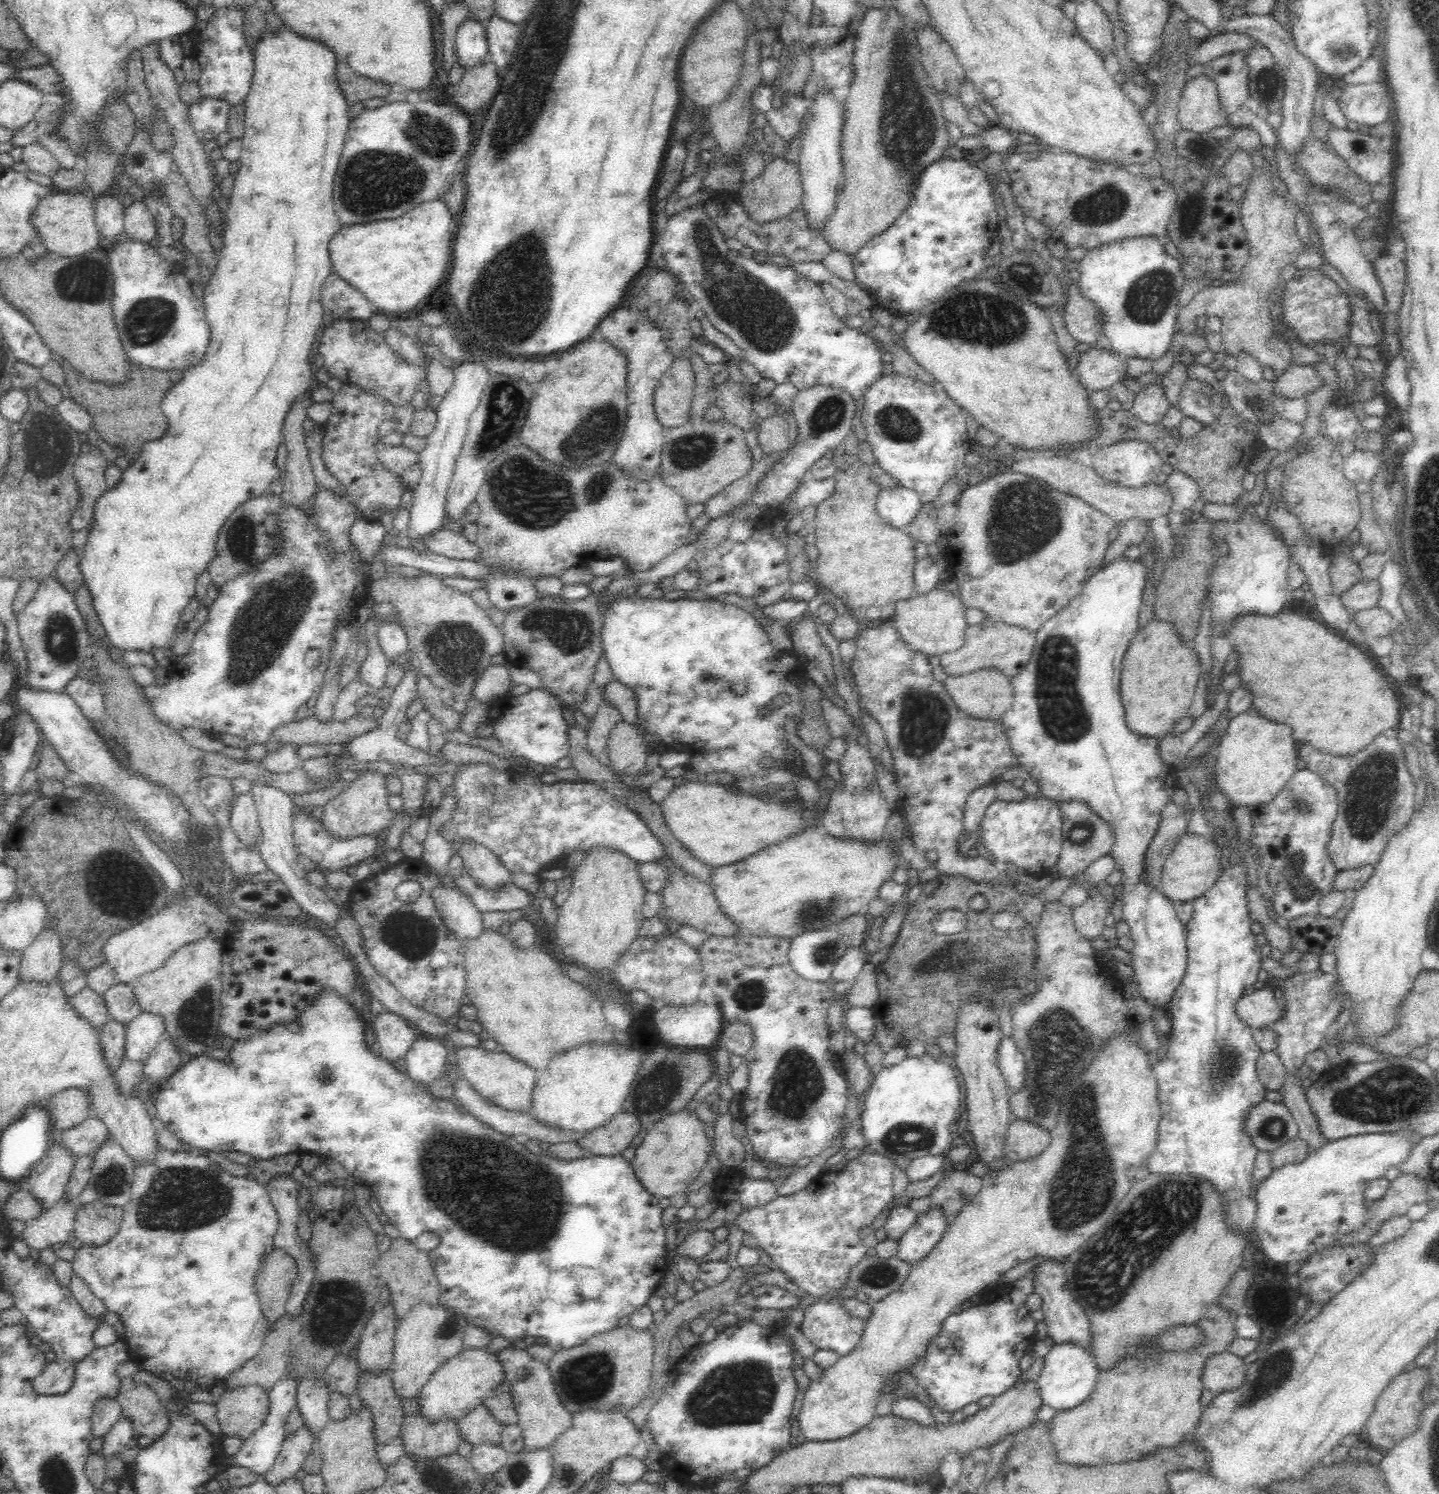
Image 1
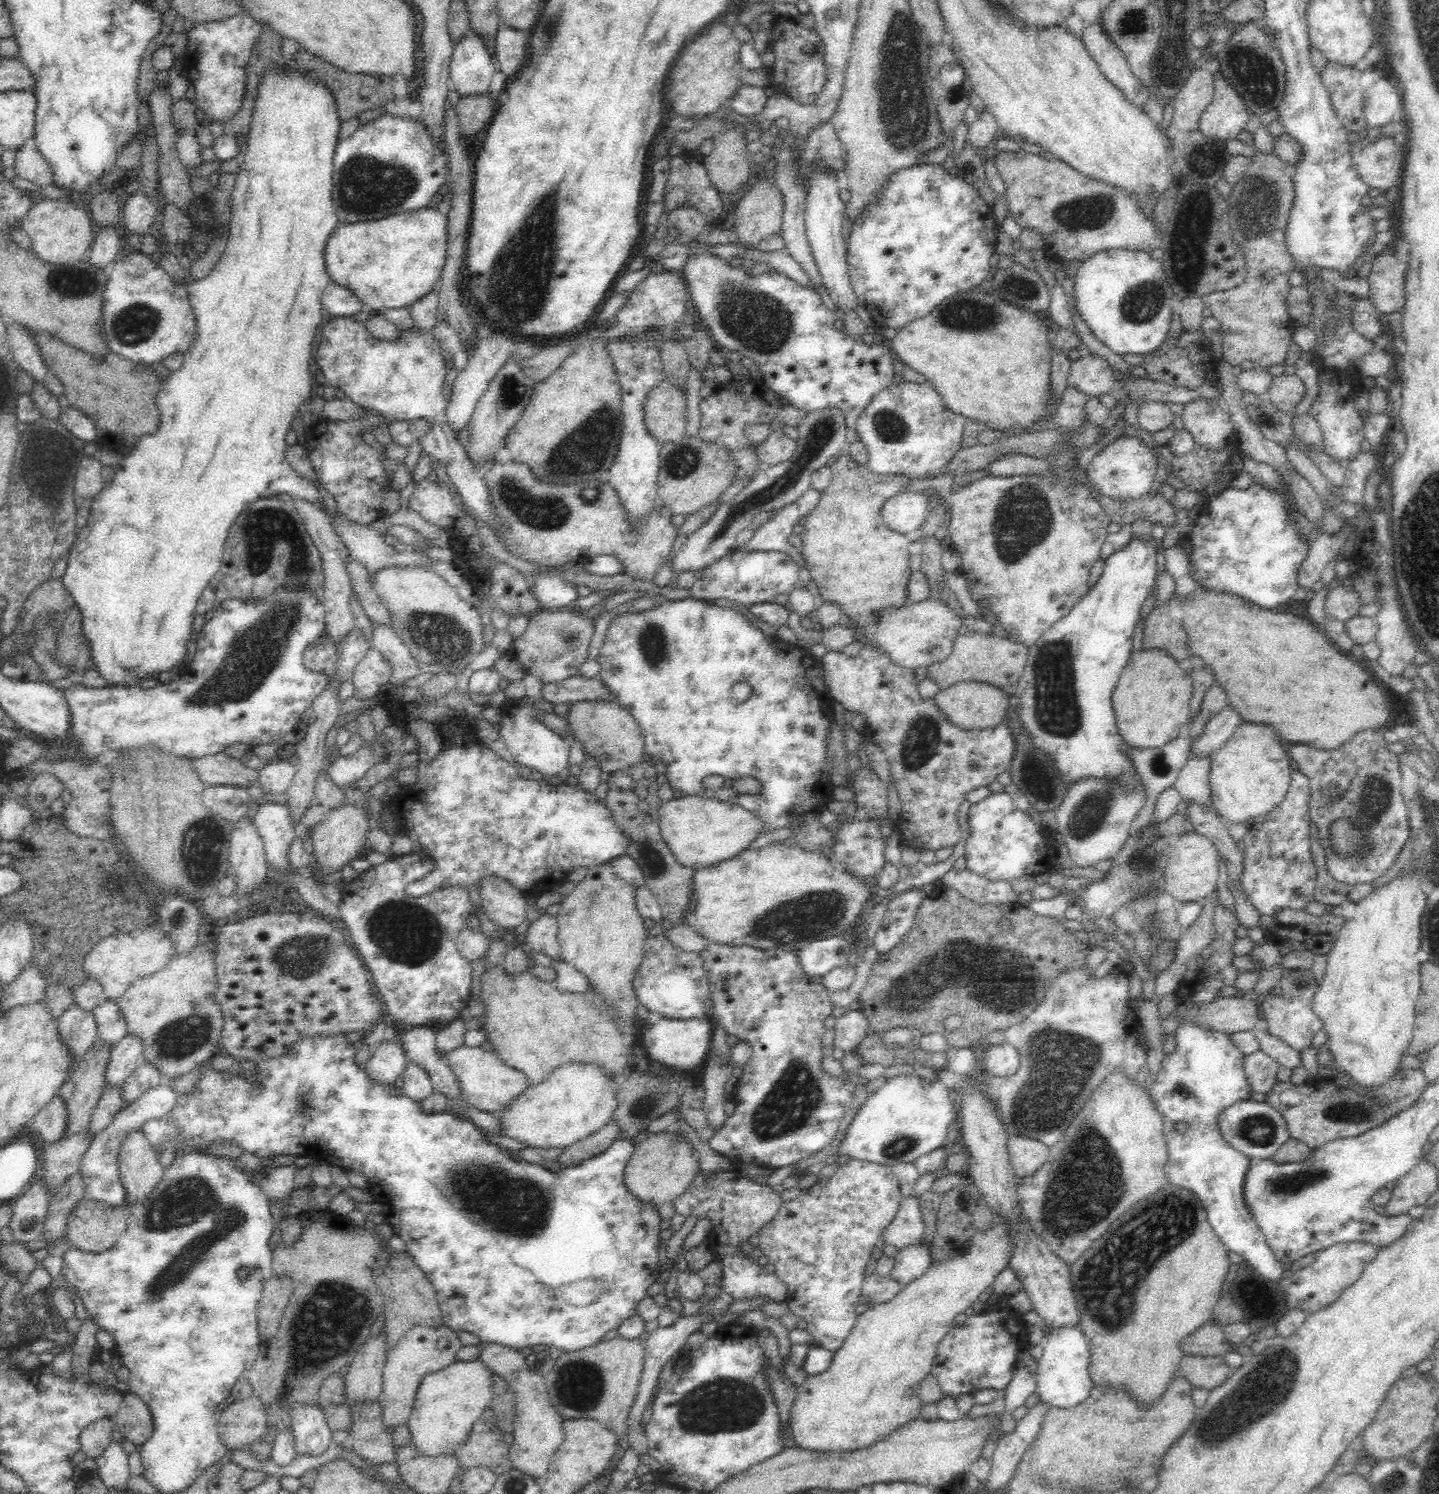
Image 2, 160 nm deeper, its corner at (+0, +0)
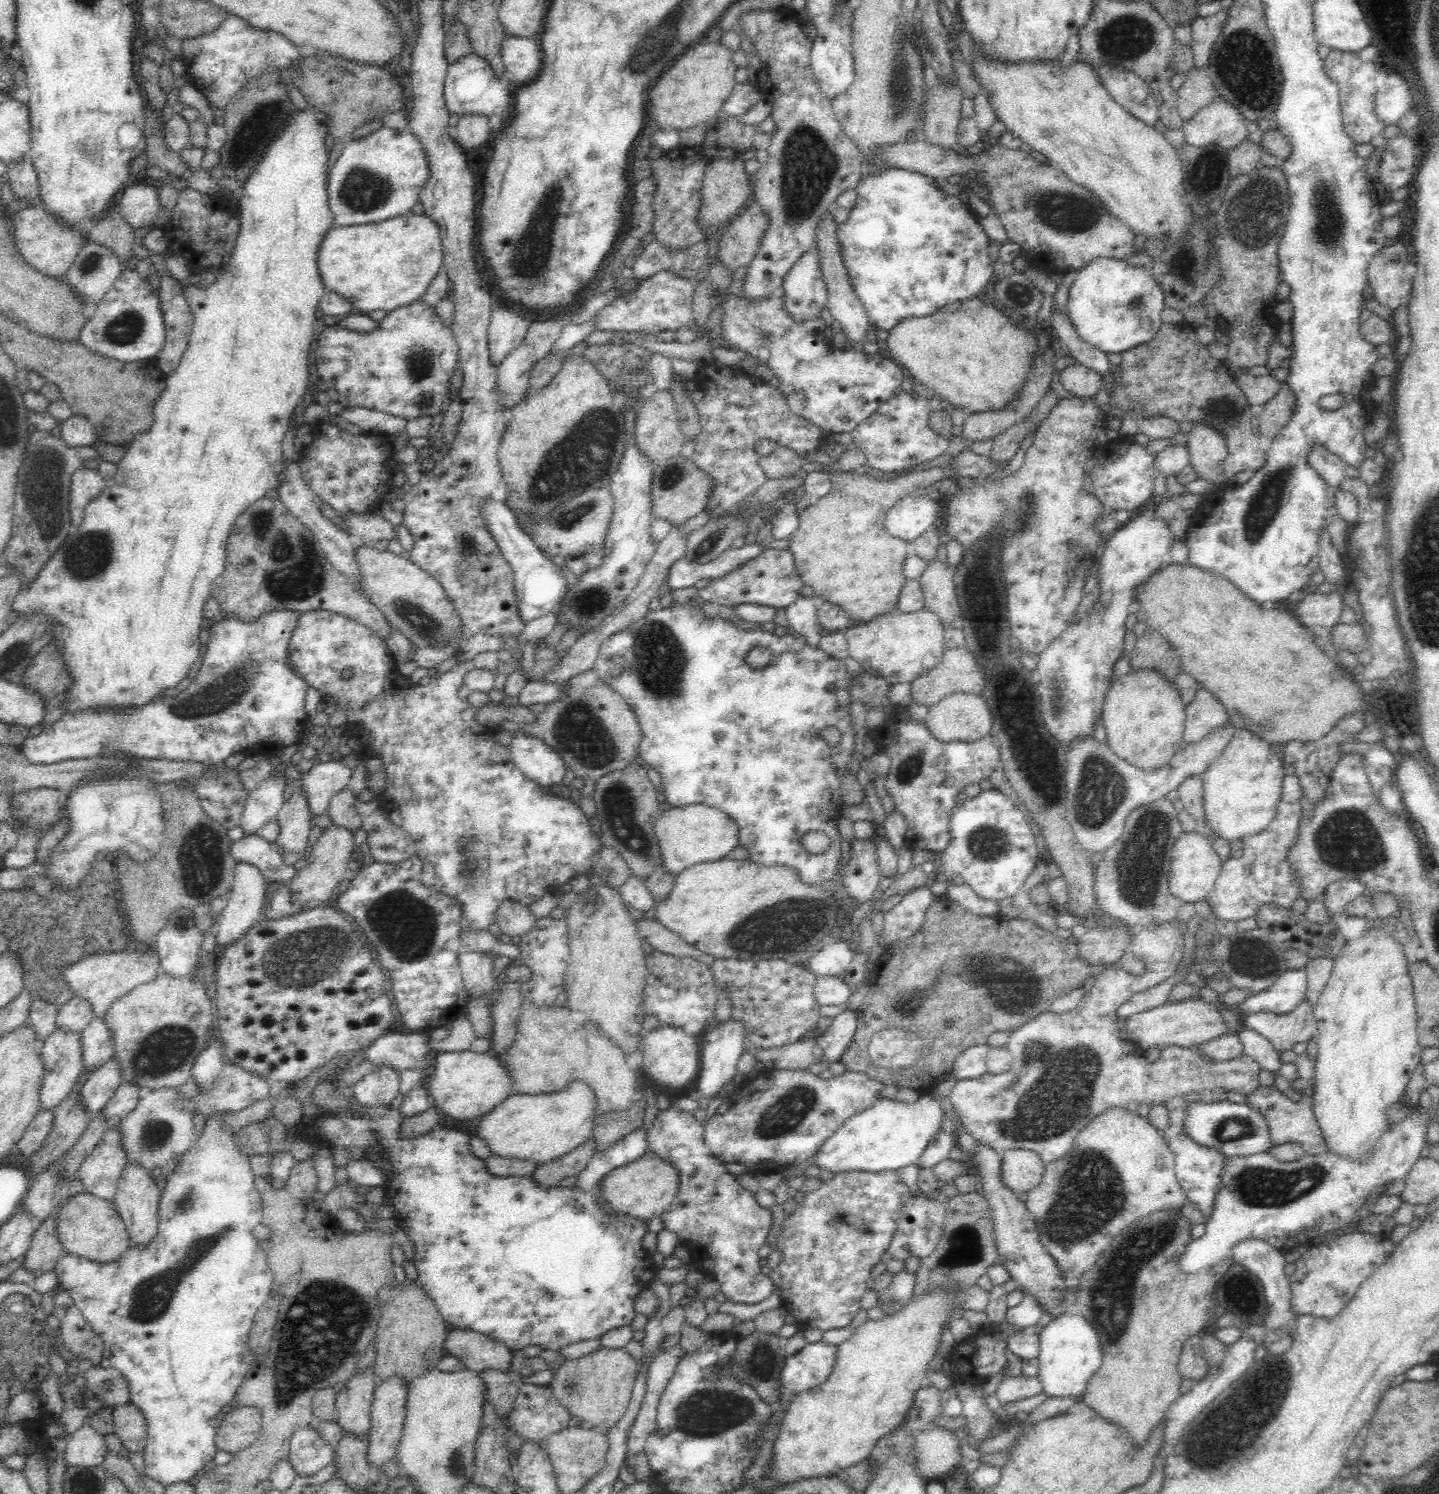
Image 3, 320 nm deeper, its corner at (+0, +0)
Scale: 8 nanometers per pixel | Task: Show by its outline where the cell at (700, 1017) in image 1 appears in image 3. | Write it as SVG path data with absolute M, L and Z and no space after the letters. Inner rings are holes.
M668 1026L652 1030L641 1040L640 1052L643 1056L643 1078L652 1080L653 1088L658 1091L675 1092L679 1094L682 1088L692 1083L699 1073L700 1036L690 1036L682 1028Z

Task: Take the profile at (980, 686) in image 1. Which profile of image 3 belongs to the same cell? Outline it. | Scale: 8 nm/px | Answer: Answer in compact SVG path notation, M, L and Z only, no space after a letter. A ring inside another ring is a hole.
M955 692L940 699L940 702L933 707L928 708L924 725L930 731L930 735L942 743L952 741L976 742L989 734L992 726L992 715L982 695Z

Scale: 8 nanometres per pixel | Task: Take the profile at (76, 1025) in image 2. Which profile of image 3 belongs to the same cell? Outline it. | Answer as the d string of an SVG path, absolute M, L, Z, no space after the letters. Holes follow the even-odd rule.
M56 1030L40 1046L40 1061L42 1061L42 1080L40 1080L40 1107L41 1110L54 1110L62 1100L66 1100L74 1092L81 1073L82 1047L81 1034L78 1032L61 1032Z

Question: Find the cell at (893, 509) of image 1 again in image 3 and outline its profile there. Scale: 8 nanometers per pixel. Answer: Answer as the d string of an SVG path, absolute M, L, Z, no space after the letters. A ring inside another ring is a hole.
M907 495L890 508L885 526L888 534L910 542L935 526L937 519L938 506L934 500L927 496Z

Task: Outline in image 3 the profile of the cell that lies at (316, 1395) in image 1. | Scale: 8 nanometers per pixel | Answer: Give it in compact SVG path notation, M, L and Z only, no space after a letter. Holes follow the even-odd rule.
M302 1427L294 1431L290 1444L288 1462L299 1477L314 1477L334 1461L331 1448L316 1432L316 1429Z

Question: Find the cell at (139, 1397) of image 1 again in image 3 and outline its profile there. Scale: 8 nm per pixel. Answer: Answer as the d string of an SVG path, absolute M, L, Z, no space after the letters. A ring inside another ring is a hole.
M133 1403L114 1407L111 1415L116 1437L124 1447L125 1455L144 1454L147 1446L147 1420Z

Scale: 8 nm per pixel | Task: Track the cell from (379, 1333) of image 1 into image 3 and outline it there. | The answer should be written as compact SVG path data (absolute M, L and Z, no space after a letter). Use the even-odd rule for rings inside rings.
M368 1368L361 1375L351 1377L346 1388L337 1394L335 1421L344 1436L364 1440L370 1428L370 1406L374 1399L377 1381L374 1369Z

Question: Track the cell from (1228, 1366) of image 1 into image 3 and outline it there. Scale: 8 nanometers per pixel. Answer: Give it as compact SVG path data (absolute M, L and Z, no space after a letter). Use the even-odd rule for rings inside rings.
M1201 1333L1194 1334L1182 1342L1182 1352L1178 1356L1177 1369L1184 1379L1191 1378L1195 1382L1204 1379L1208 1366L1202 1356Z

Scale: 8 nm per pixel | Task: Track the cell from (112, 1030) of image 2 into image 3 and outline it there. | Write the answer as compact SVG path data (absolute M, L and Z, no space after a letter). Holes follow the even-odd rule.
M94 1018L88 1028L81 1032L82 1073L86 1076L108 1062L114 1052L114 1041L103 1018Z

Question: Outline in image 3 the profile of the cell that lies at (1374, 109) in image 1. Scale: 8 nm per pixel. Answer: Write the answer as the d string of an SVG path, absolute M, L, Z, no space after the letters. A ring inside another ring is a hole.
M1390 74L1386 86L1375 94L1375 113L1381 122L1396 124L1411 108L1412 95L1408 82L1400 74Z

